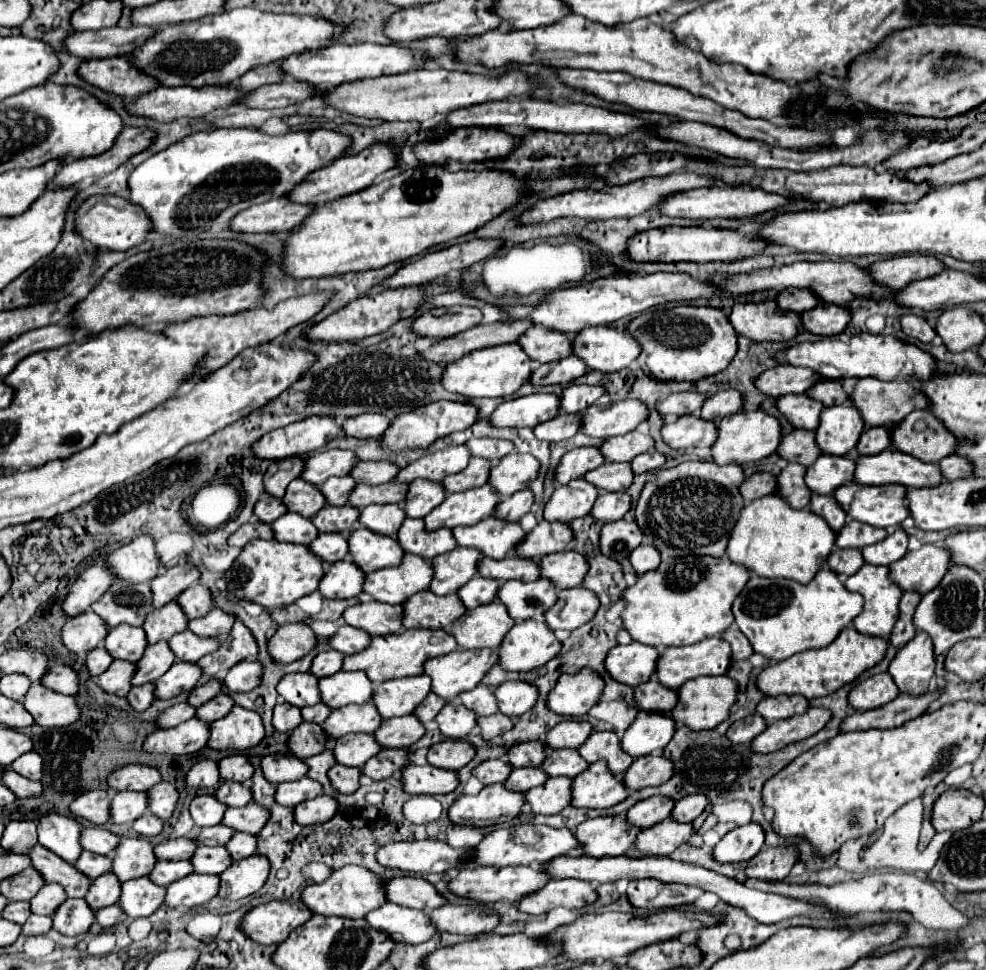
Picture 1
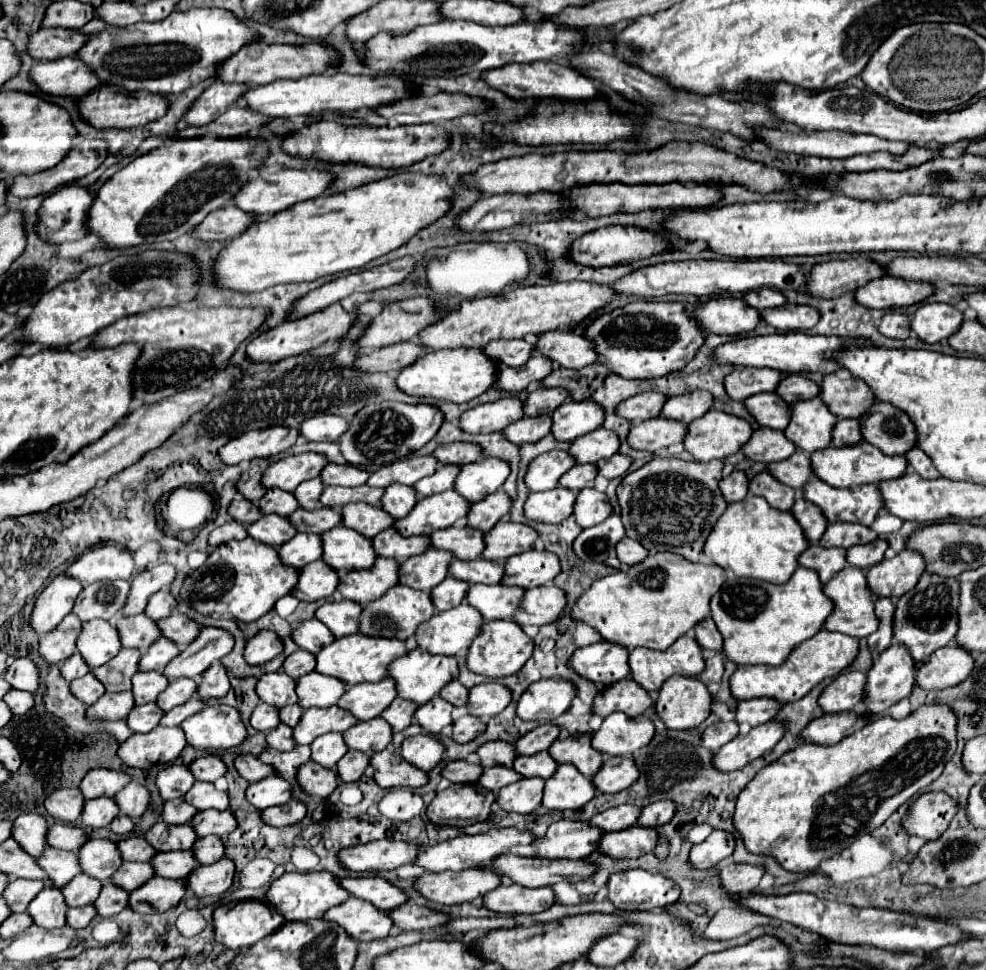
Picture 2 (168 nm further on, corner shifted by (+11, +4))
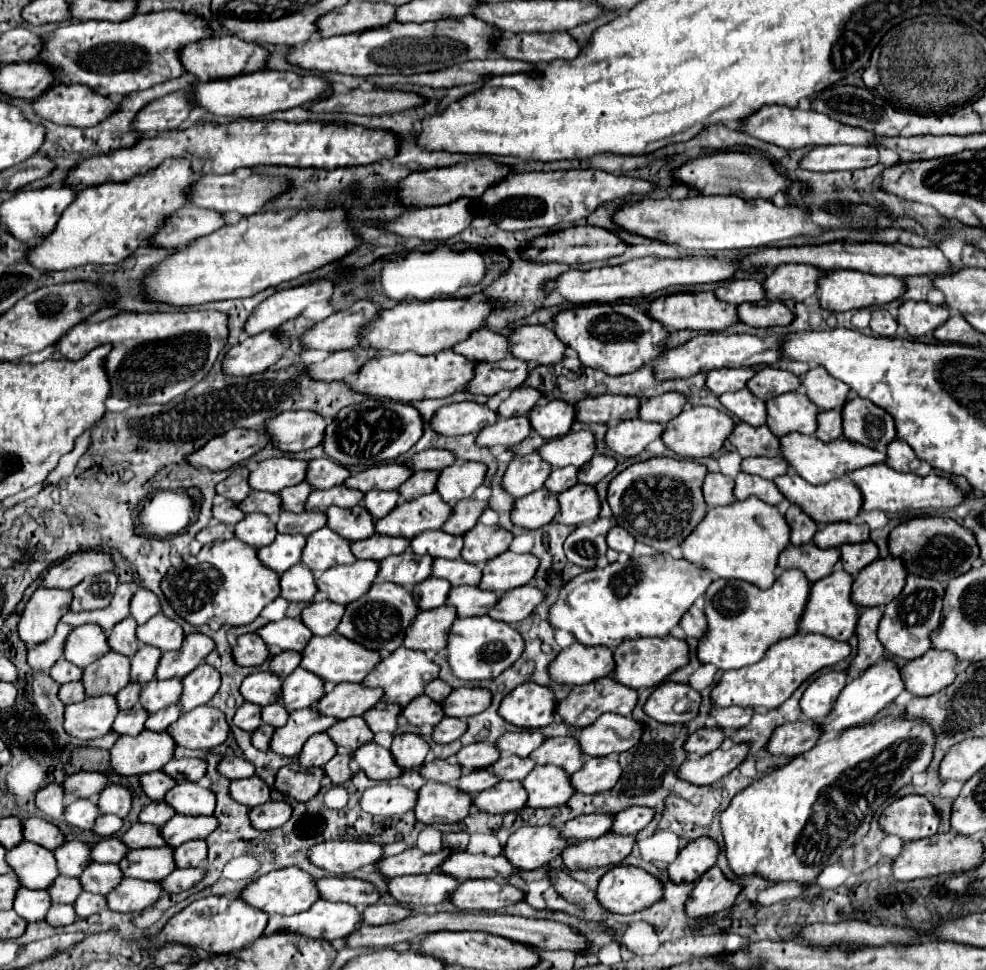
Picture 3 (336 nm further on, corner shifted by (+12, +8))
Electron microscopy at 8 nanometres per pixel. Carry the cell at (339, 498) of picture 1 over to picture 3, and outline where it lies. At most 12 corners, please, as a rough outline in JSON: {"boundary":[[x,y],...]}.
{"boundary":[[308,481],[280,491],[282,509],[304,511],[304,501],[312,491]]}

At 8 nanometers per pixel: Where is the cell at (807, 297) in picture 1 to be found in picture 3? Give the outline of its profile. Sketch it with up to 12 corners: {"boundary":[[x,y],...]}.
{"boundary":[[732,279],[720,285],[720,301],[742,305],[764,301],[756,279]]}

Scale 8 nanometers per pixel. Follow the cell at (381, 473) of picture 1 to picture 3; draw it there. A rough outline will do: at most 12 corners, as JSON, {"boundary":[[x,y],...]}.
{"boundary":[[328,457],[308,465],[306,481],[330,489],[348,479],[350,469]]}

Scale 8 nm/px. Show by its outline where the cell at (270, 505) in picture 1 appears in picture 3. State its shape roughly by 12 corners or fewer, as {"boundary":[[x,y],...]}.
{"boundary":[[214,497],[212,515],[220,523],[236,525],[244,513],[234,501]]}

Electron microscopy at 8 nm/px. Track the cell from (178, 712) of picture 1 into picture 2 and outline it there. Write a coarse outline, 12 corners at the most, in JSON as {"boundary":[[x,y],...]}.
{"boundary":[[155,703],[133,707],[131,733],[149,733],[163,713]]}

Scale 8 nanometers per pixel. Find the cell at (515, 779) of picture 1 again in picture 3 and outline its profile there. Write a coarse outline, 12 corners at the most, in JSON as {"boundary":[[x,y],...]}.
{"boundary":[[488,769],[462,775],[458,787],[478,795],[500,779]]}

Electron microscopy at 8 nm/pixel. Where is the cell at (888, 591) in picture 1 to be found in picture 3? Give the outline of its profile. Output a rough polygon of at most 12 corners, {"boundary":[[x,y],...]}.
{"boundary":[[840,567],[816,581],[800,629],[848,641],[860,607]]}

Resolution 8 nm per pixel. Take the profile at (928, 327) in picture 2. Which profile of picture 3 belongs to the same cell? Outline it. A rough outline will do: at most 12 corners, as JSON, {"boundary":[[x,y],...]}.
{"boundary":[[906,301],[898,323],[924,337],[948,321],[944,305]]}

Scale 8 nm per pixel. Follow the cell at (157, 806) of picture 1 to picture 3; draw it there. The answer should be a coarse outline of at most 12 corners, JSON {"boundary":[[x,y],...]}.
{"boundary":[[108,785],[98,799],[100,813],[126,817],[132,793]]}

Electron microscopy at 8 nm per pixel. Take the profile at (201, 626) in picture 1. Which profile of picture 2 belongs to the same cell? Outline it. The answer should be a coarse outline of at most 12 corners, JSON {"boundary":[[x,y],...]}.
{"boundary":[[181,613],[159,619],[161,637],[181,649],[197,637],[199,625]]}

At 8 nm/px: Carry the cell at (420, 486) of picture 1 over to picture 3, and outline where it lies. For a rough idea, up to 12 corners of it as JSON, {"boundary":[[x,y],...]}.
{"boundary":[[368,491],[364,505],[380,519],[398,505],[398,491]]}

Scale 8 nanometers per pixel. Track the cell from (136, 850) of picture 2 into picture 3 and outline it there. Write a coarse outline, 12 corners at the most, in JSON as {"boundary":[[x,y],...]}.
{"boundary":[[106,837],[92,845],[92,861],[120,863],[130,849],[118,837]]}

